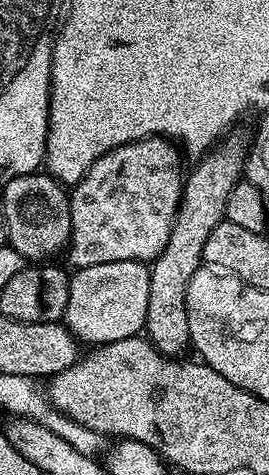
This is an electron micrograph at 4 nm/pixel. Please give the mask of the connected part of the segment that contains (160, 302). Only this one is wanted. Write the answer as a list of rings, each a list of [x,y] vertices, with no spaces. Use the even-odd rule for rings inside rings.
[[[234,135],[227,136],[225,140],[207,151],[197,162],[194,170],[189,170],[182,187],[182,198],[178,204],[178,210],[174,216],[174,222],[168,235],[168,243],[164,243],[164,251],[150,265],[150,282],[148,283],[148,315],[146,316],[145,336],[158,348],[165,357],[181,358],[185,349],[191,348],[190,332],[188,331],[188,311],[186,310],[186,296],[188,295],[188,283],[192,275],[201,269],[204,262],[204,243],[208,243],[208,235],[212,235],[212,230],[218,226],[226,216],[226,204],[228,195],[238,182],[243,180],[246,168],[246,155],[248,149],[245,144],[234,138]]]

